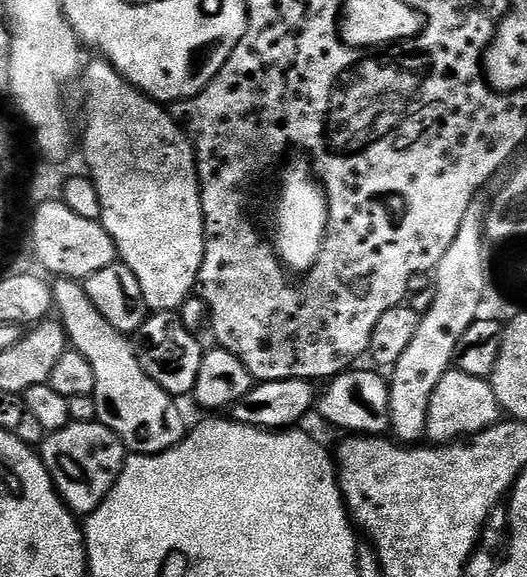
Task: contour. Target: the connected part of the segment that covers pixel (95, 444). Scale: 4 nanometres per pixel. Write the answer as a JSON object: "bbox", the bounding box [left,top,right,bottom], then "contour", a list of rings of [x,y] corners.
{"bbox":[40,421,127,515],"contour":[[[74,421],[58,433],[48,434],[40,442],[41,462],[53,480],[53,486],[61,494],[62,501],[77,515],[95,512],[111,487],[119,479],[125,465],[127,450],[111,430],[97,421]]]}

